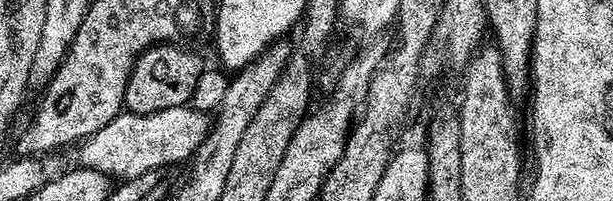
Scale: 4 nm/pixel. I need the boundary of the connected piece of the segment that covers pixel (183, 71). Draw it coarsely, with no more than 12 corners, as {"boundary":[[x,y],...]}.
{"boundary":[[190,46],[140,55],[123,98],[128,112],[190,104],[205,63]]}

